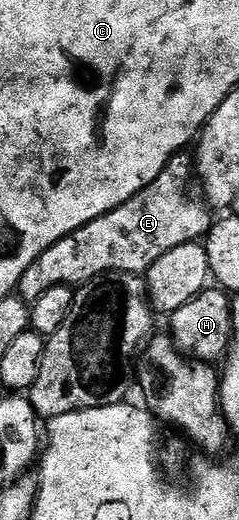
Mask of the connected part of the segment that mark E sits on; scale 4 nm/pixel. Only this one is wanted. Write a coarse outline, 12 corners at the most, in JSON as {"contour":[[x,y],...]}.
{"contour":[[191,154],[47,247],[31,305],[108,271],[146,273],[214,222]]}

